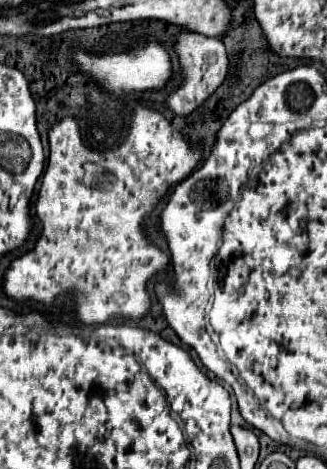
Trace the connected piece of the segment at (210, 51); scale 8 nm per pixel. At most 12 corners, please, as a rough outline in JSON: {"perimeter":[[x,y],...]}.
{"perimeter":[[179,32],[183,82],[165,102],[187,116],[223,82],[221,38]]}

